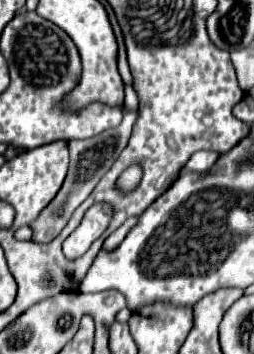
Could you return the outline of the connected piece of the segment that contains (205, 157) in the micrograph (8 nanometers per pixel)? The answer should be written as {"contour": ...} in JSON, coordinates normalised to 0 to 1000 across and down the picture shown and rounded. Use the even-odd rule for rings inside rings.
{"contour":[[[776,427],[744,455],[736,455],[736,477],[768,483],[768,489],[815,489],[815,477],[831,477],[831,466],[846,466],[846,455],[862,449],[854,432],[839,427]]]}

